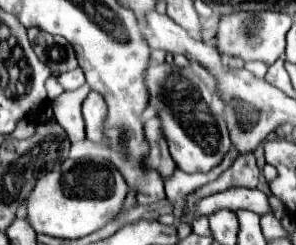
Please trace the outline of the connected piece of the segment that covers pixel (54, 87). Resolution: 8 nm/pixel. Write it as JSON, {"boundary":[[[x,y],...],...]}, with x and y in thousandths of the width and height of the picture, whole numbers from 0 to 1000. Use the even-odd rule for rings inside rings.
{"boundary":[[[179,294],[172,318],[159,327],[159,400],[166,408],[186,408],[199,384],[213,384],[213,351],[199,343],[193,310],[199,310],[199,294]]]}

